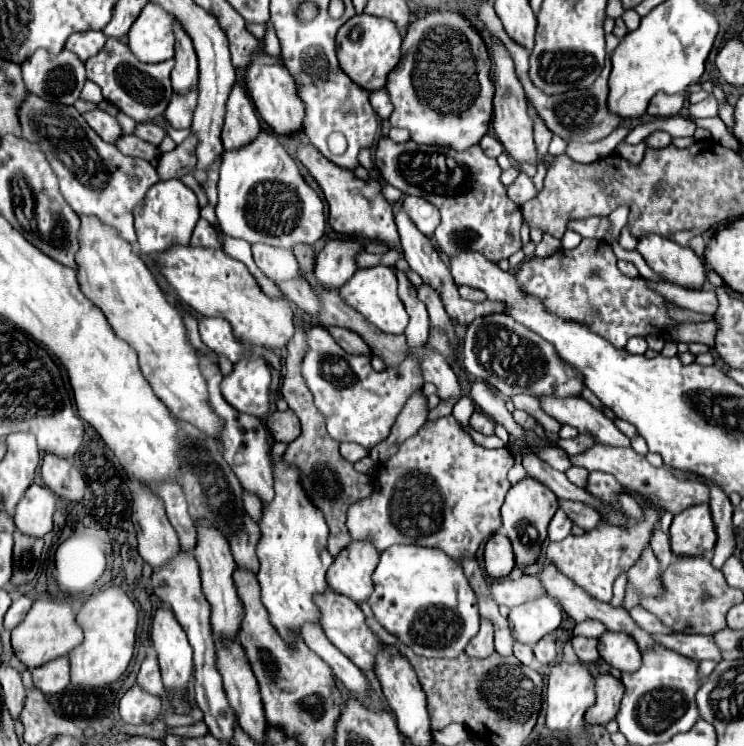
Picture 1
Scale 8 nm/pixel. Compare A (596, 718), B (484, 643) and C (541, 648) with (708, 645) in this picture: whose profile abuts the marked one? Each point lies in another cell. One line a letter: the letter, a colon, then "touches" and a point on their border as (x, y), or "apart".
A: apart
B: apart
C: apart

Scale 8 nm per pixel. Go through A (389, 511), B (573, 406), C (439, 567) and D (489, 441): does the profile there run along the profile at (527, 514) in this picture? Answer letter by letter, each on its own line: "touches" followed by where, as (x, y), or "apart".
A: touches (501, 507)
B: apart
C: apart
D: apart

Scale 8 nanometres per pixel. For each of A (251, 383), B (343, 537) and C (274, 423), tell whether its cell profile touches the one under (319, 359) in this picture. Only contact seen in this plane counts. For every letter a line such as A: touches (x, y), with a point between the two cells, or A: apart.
A: apart
B: touches (310, 390)
C: apart

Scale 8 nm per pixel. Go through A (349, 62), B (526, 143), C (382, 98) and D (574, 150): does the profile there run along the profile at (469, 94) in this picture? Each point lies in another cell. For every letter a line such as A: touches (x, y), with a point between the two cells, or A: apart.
A: touches (397, 63)
B: touches (493, 84)
C: touches (390, 101)
D: apart

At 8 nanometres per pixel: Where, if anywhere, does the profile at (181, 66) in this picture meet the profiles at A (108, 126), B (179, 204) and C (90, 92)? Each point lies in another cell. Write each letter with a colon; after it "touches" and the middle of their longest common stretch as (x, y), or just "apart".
A: apart
B: apart
C: apart

